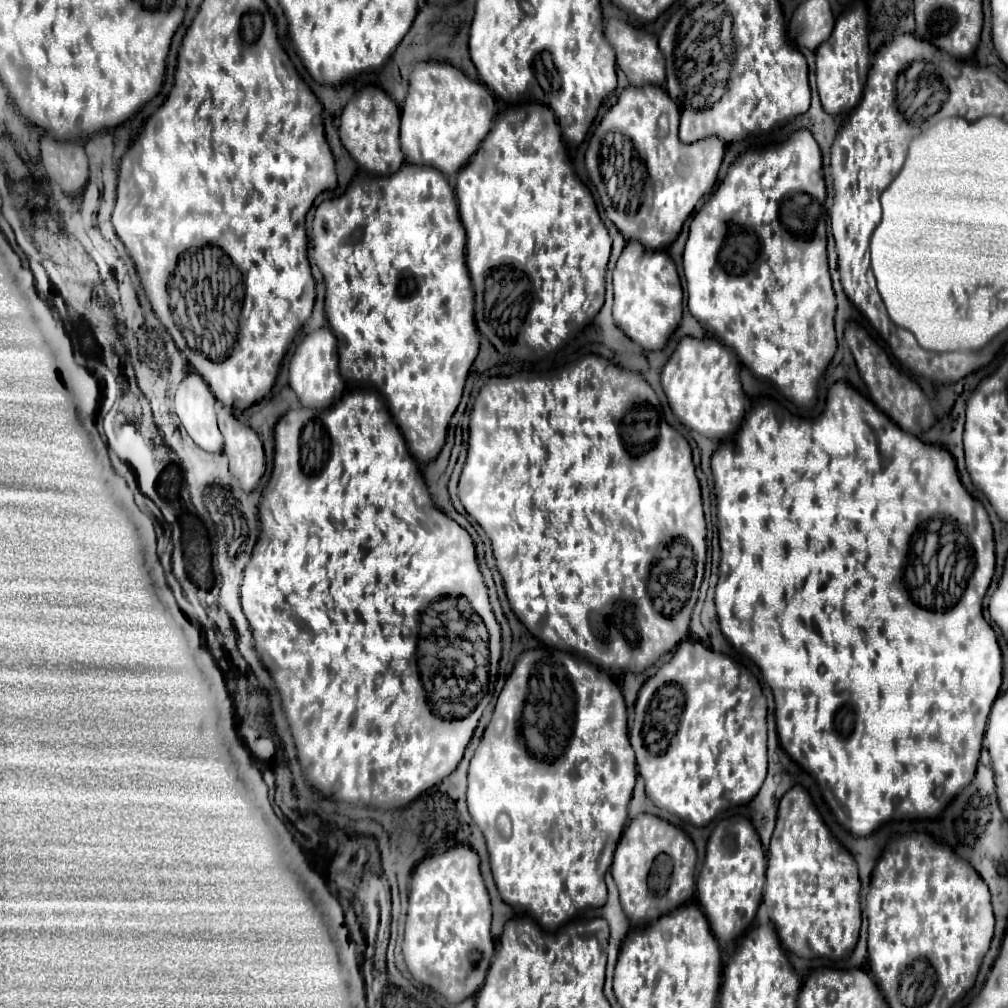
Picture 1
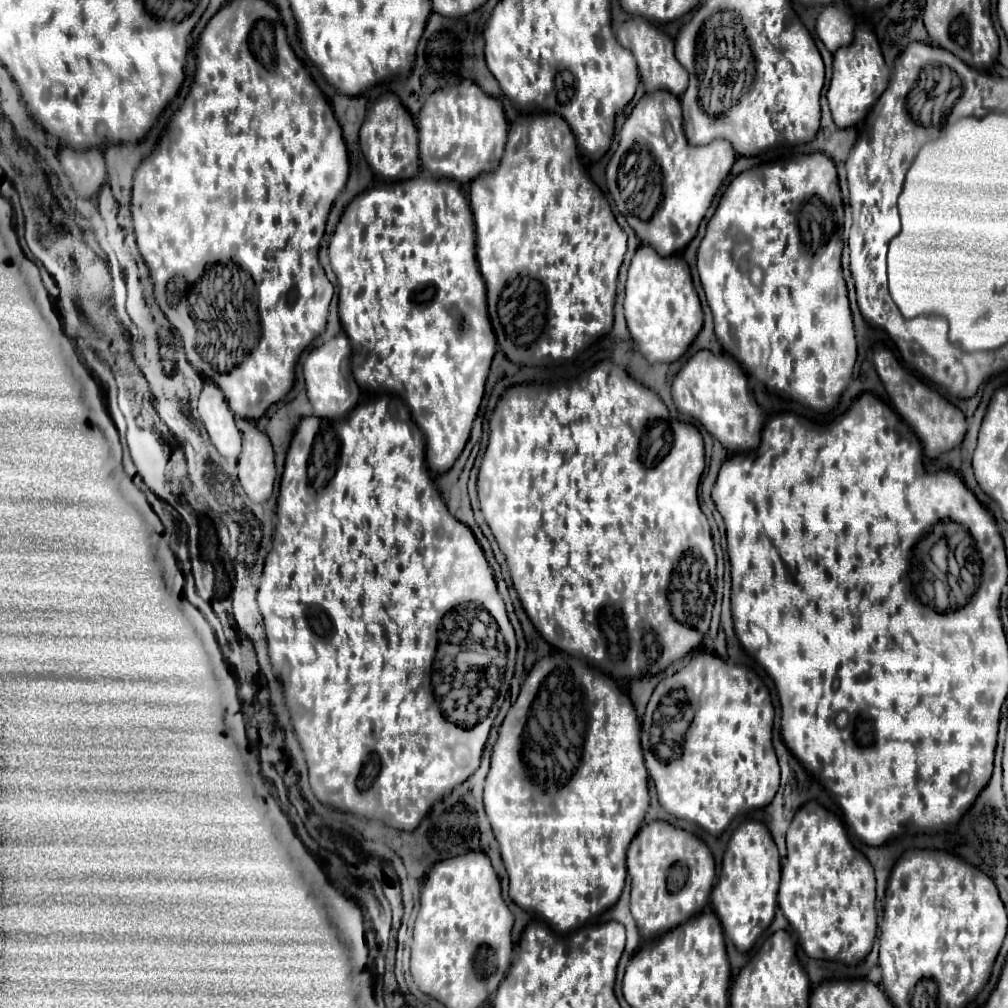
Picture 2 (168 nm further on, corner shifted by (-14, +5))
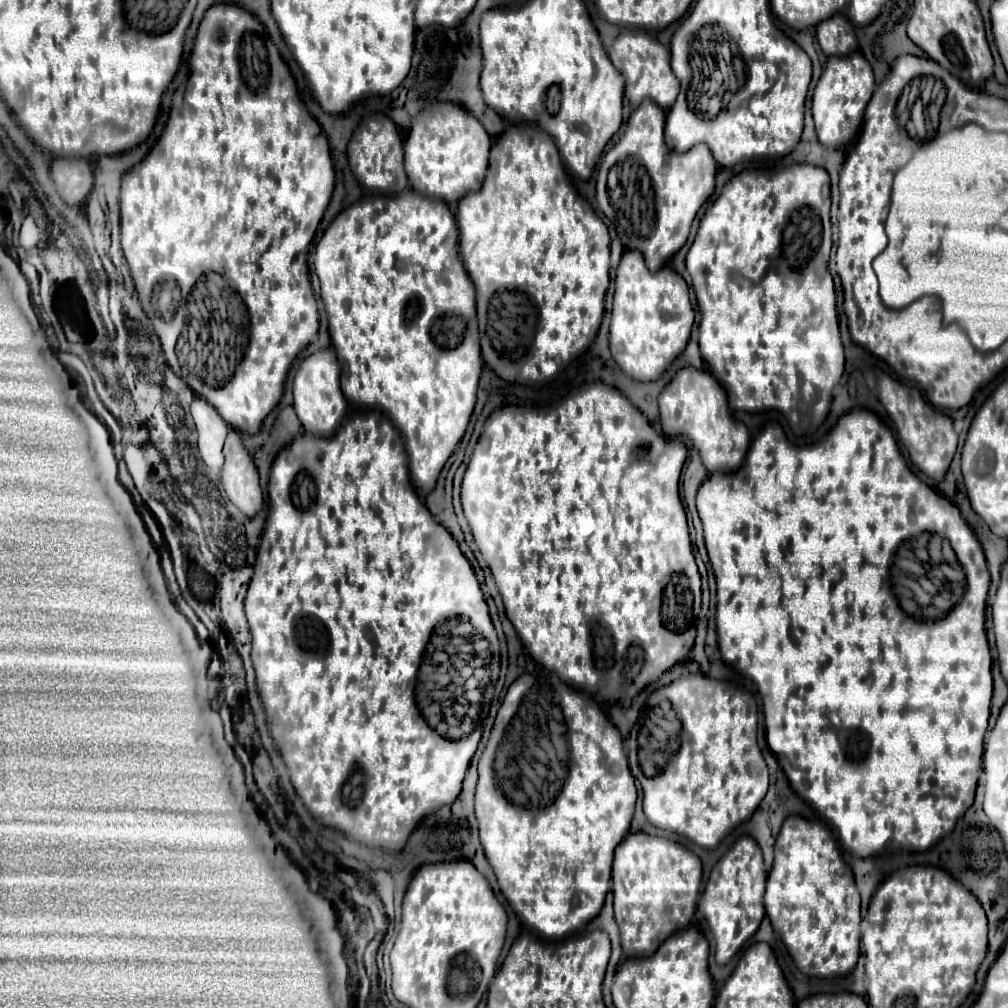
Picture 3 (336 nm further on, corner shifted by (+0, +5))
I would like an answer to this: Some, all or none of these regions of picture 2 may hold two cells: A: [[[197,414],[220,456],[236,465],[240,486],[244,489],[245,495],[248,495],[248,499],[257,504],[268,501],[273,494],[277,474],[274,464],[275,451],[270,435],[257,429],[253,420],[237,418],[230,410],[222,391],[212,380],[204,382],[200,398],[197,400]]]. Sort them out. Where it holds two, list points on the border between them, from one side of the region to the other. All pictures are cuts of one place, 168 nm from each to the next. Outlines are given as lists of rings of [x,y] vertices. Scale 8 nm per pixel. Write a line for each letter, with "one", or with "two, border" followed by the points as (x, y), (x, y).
A: two, border (236, 417), (234, 422), (240, 433), (240, 452), (235, 463)

